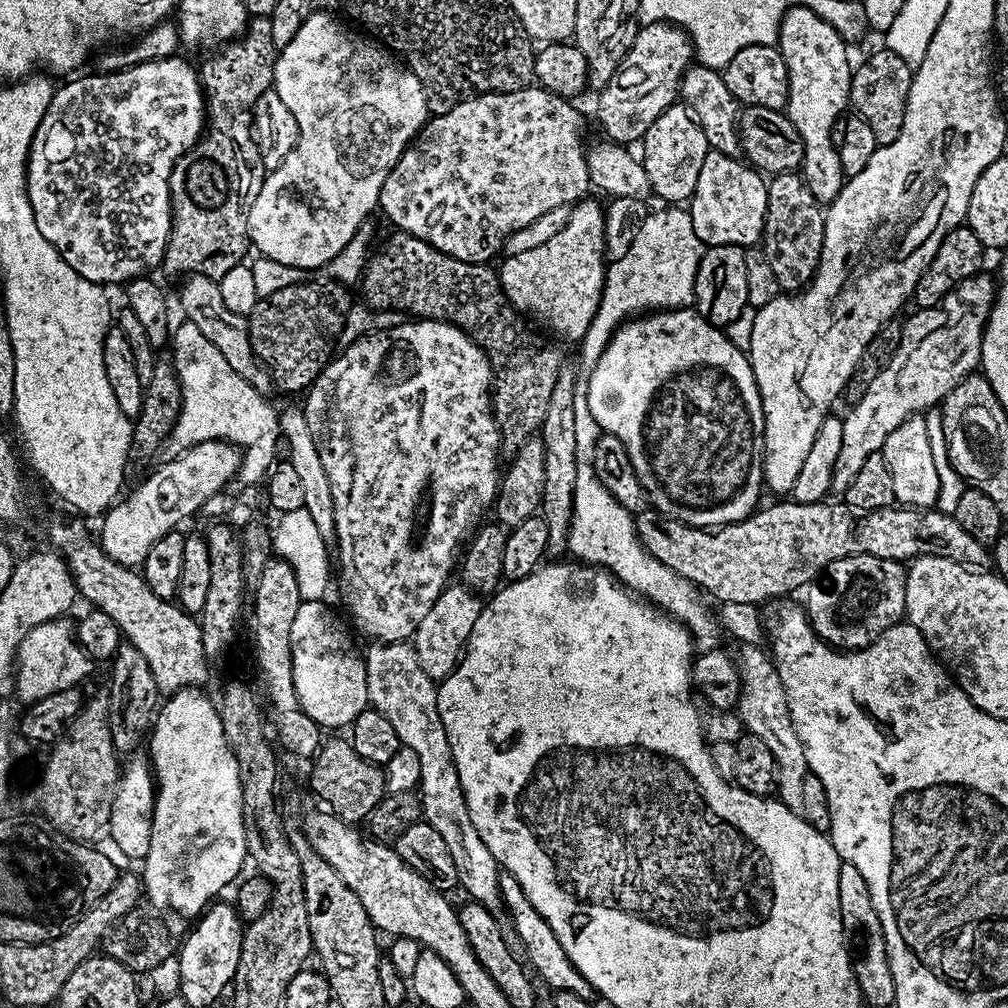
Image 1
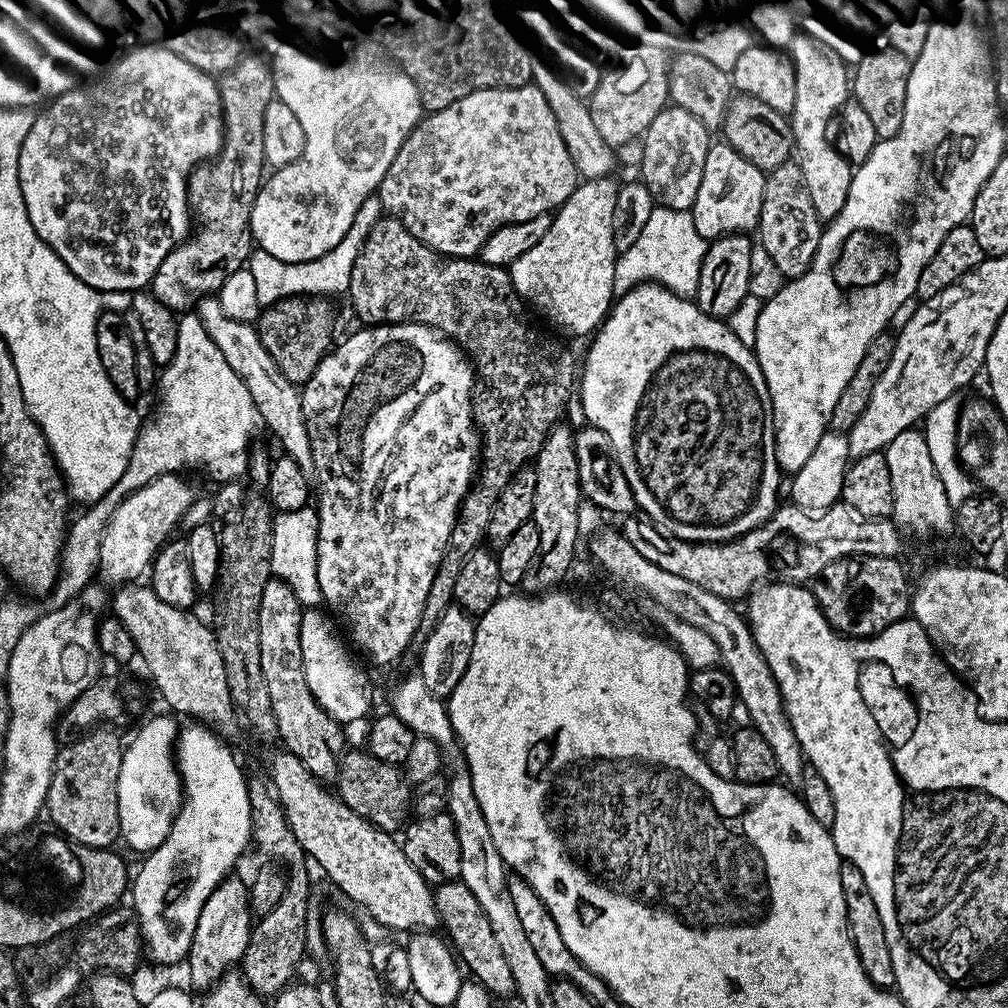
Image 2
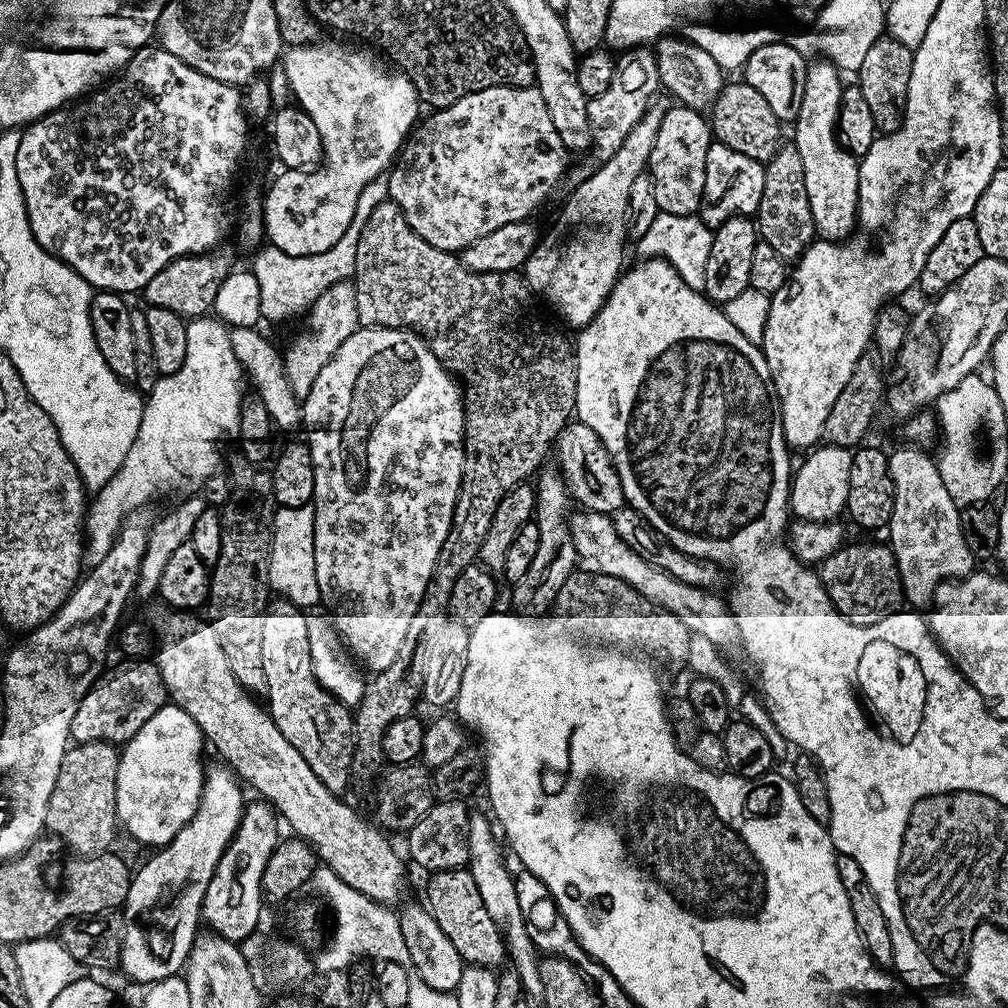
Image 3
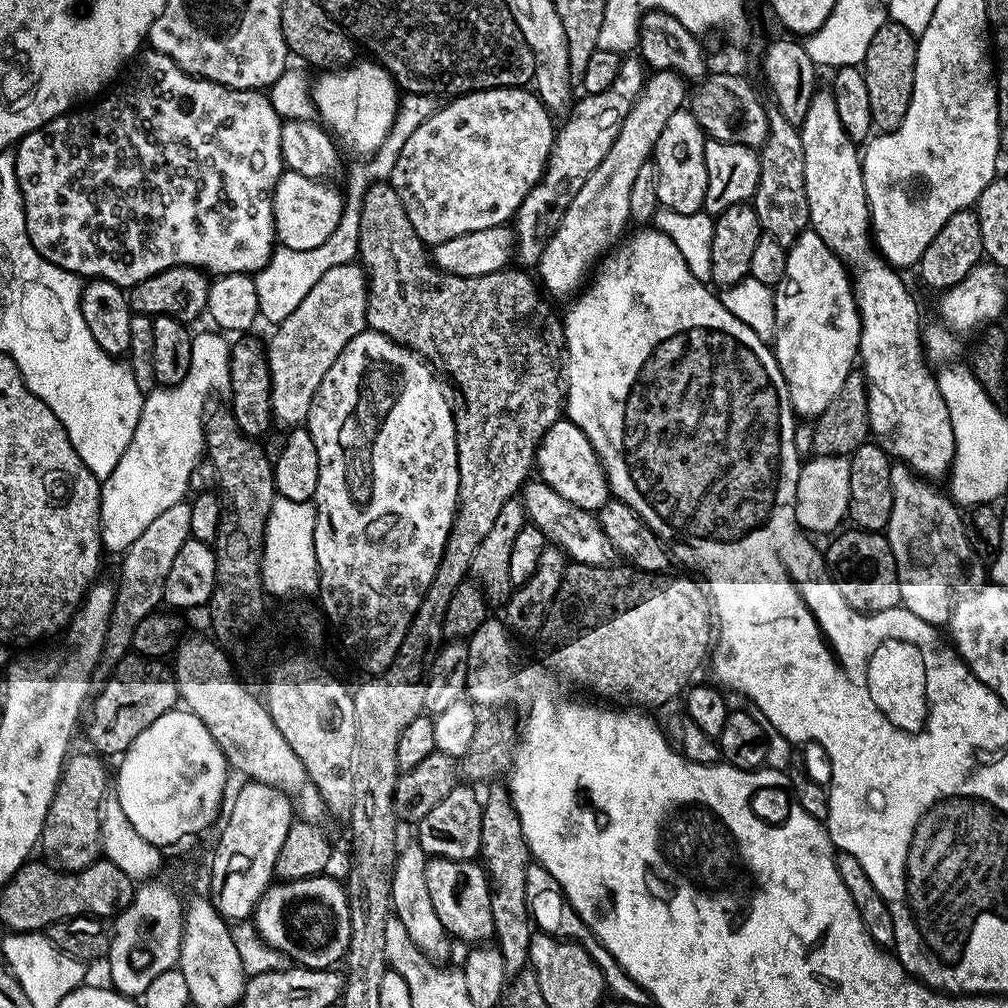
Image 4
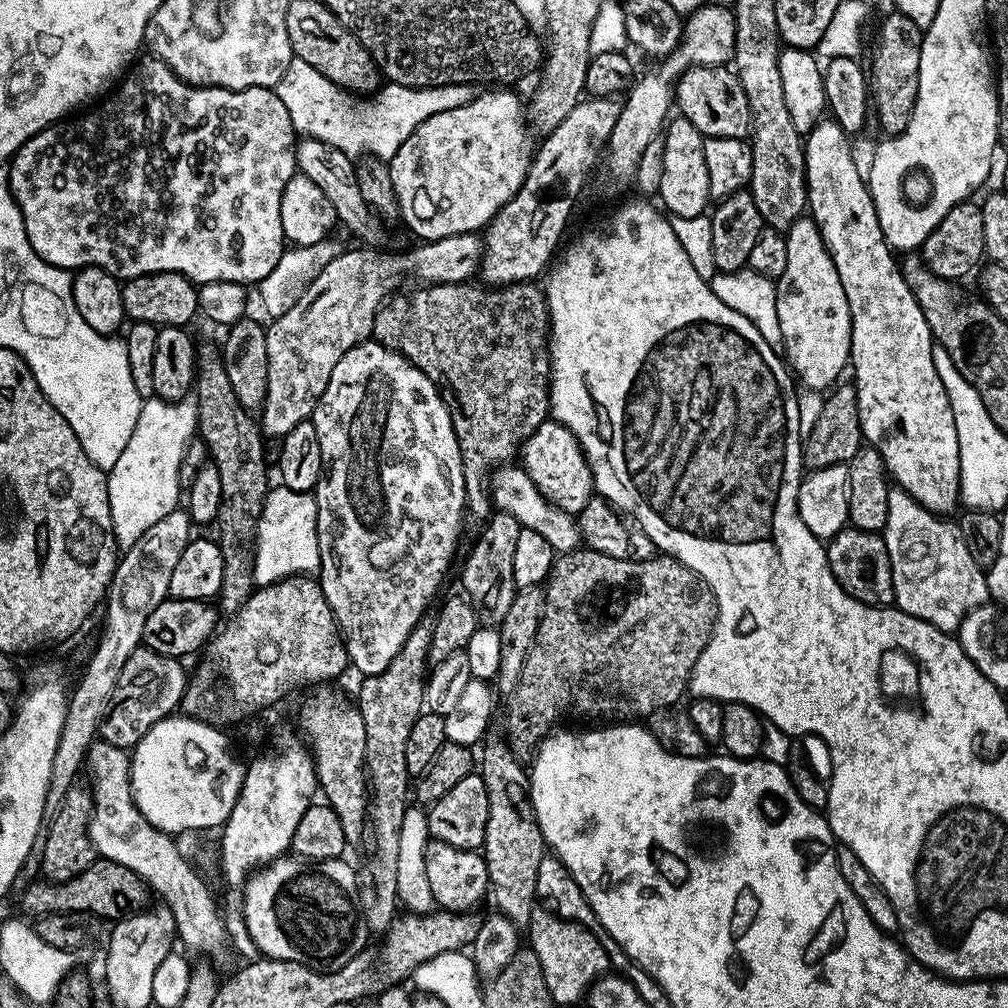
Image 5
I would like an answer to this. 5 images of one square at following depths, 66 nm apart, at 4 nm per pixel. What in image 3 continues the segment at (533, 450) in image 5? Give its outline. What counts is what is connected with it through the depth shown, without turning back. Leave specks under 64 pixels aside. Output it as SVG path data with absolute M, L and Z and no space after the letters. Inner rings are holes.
M570 422L556 437L554 445L554 460L558 465L558 471L563 477L564 484L568 488L568 495L581 509L590 512L616 513L619 508L625 507L622 482L616 473L614 462L606 450L606 446L590 430L590 426L579 422Z

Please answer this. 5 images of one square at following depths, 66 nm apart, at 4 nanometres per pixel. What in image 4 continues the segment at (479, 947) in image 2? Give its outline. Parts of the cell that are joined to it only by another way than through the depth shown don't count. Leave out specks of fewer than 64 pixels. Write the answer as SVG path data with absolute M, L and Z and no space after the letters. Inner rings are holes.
M431 857L426 866L426 887L430 903L438 913L438 922L449 937L472 942L488 942L493 939L496 927L492 921L492 893L488 873L476 860L451 860Z

